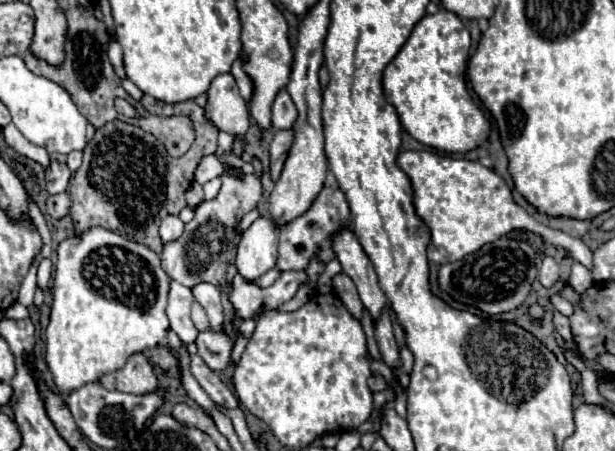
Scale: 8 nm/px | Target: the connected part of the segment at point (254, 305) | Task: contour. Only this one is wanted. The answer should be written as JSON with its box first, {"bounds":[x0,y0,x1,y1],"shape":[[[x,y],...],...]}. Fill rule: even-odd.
{"bounds":[231,272,307,322],"shape":[[[283,272],[281,278],[268,288],[259,288],[257,284],[249,284],[243,278],[235,276],[231,290],[231,304],[235,312],[235,320],[243,322],[247,318],[257,318],[259,310],[273,310],[291,300],[297,288],[307,280],[305,272]]]}

